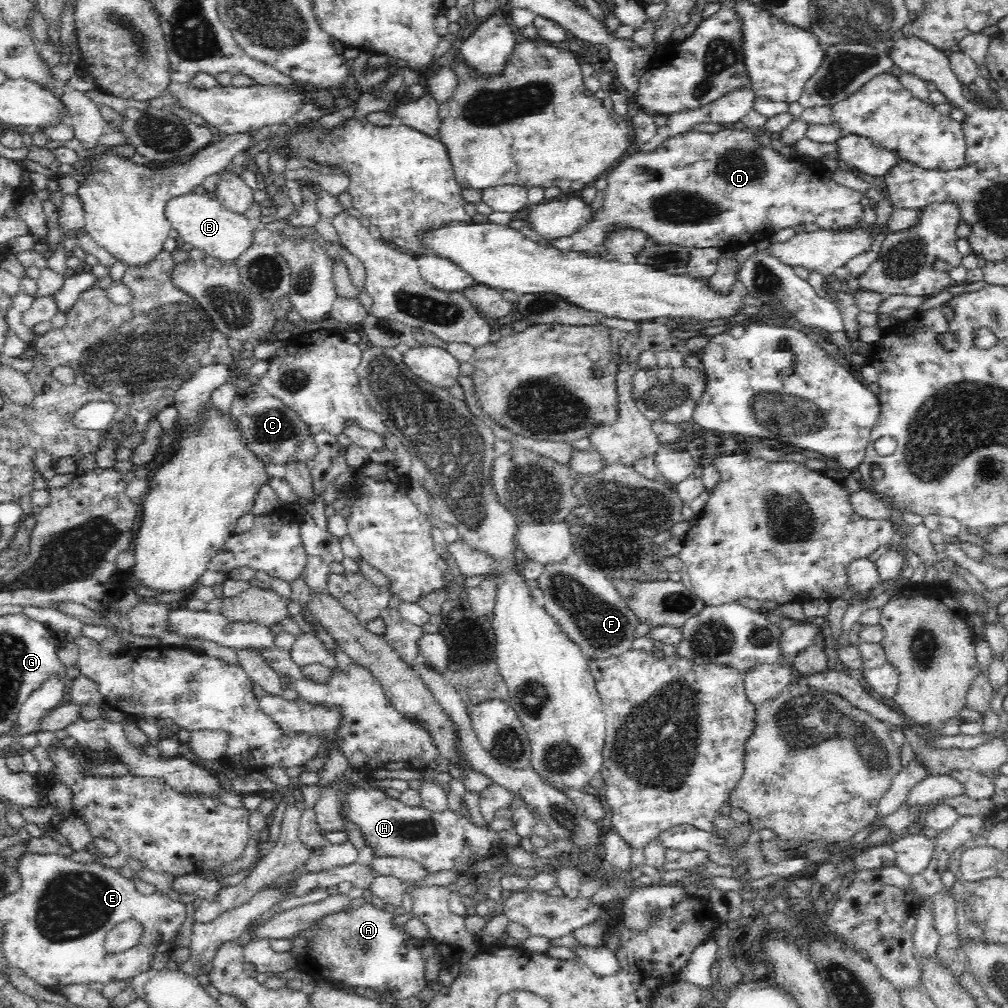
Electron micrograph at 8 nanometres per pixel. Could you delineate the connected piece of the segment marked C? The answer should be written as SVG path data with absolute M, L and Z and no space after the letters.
M261 385L238 389L229 412L233 420L239 423L249 449L268 465L283 465L288 461L307 463L318 452L311 426L302 420L294 408L269 394Z

